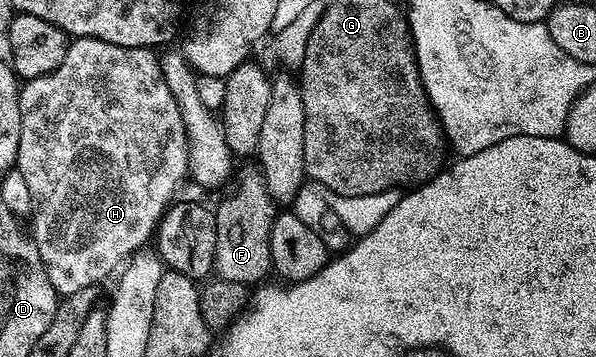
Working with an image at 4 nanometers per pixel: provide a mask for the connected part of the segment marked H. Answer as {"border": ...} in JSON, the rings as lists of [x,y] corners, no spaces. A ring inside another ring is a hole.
{"border":[[[78,38],[69,41],[66,60],[62,60],[62,64],[54,68],[54,72],[46,76],[29,78],[20,86],[20,119],[22,120],[22,136],[18,140],[16,166],[26,178],[26,185],[32,197],[31,237],[42,256],[46,276],[50,276],[50,284],[54,284],[57,295],[67,296],[74,292],[82,292],[82,288],[96,286],[103,278],[110,277],[112,273],[115,275],[128,259],[147,243],[144,241],[147,238],[149,241],[155,235],[165,210],[172,205],[178,191],[185,185],[189,177],[188,142],[182,115],[175,98],[171,96],[166,86],[166,80],[163,79],[159,59],[151,49],[143,46],[126,48],[97,38]]]}

